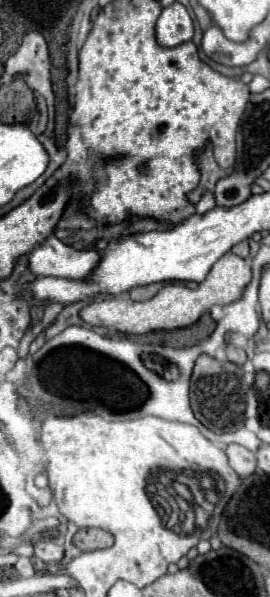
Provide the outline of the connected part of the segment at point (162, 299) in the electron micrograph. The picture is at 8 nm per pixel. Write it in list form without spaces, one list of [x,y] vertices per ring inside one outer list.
[[[227,253],[223,255],[213,269],[209,271],[207,279],[197,287],[189,289],[181,283],[167,283],[155,297],[149,301],[131,301],[131,299],[121,299],[121,297],[111,297],[103,301],[91,301],[81,309],[81,319],[87,325],[103,325],[103,327],[115,327],[121,333],[131,333],[131,335],[141,335],[149,331],[169,331],[169,329],[181,329],[195,325],[205,311],[209,311],[213,305],[229,305],[241,299],[245,293],[247,285],[251,283],[251,267],[247,261],[239,255]]]

